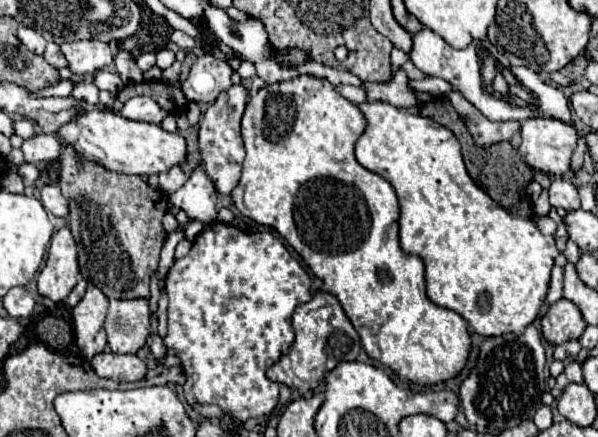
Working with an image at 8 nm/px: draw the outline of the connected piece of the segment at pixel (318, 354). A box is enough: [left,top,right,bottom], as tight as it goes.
[268,291,360,387]

